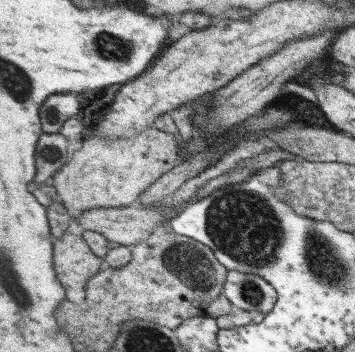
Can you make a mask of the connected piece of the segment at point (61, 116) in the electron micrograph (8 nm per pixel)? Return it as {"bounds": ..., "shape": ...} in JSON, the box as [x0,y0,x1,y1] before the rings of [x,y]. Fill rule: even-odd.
{"bounds":[42,94,86,134],"shape":[[[56,94],[48,98],[42,106],[42,132],[44,134],[60,134],[62,126],[76,116],[82,116],[82,104],[86,104],[80,96],[74,94]]]}

